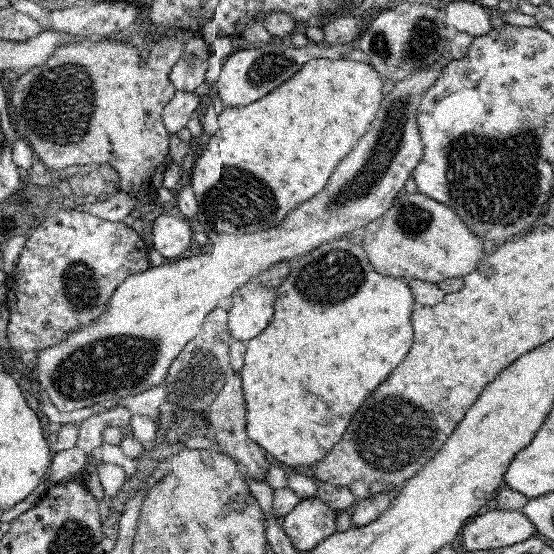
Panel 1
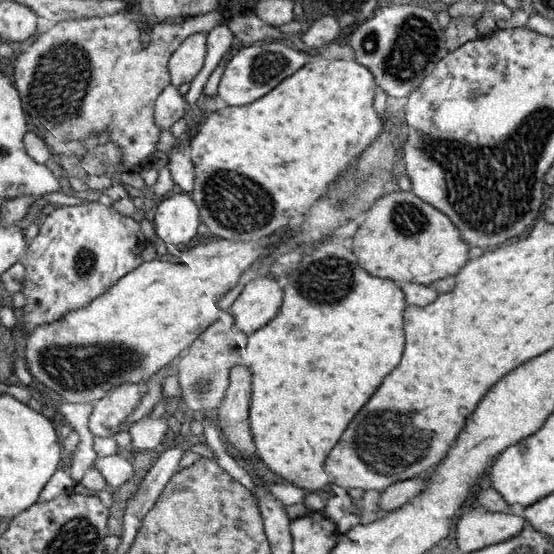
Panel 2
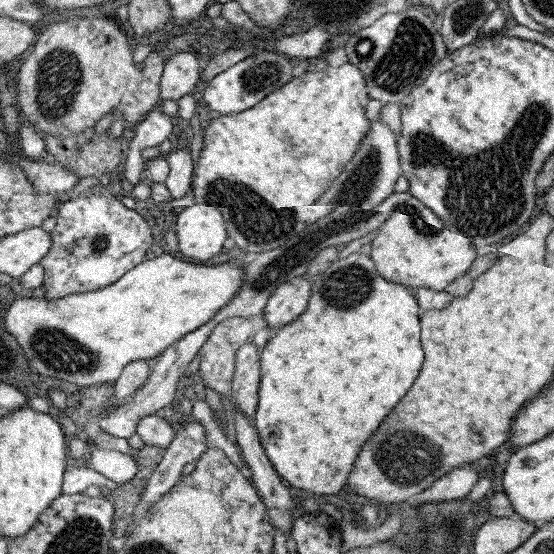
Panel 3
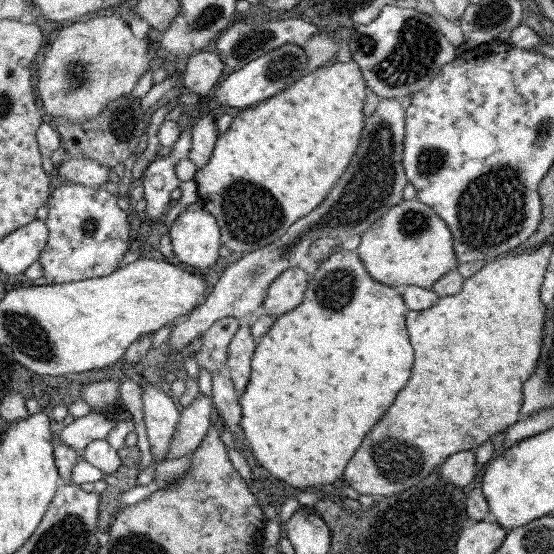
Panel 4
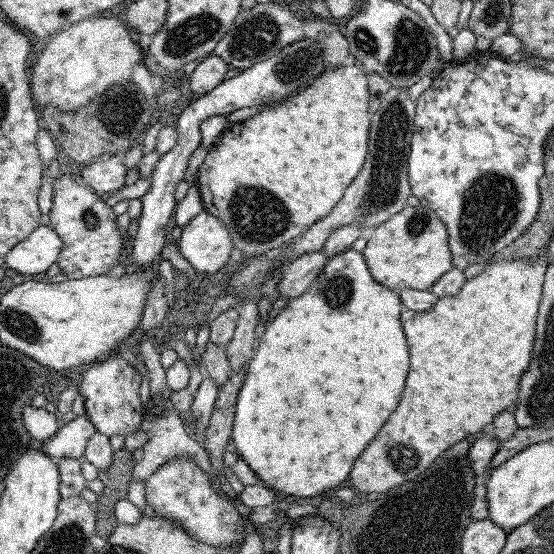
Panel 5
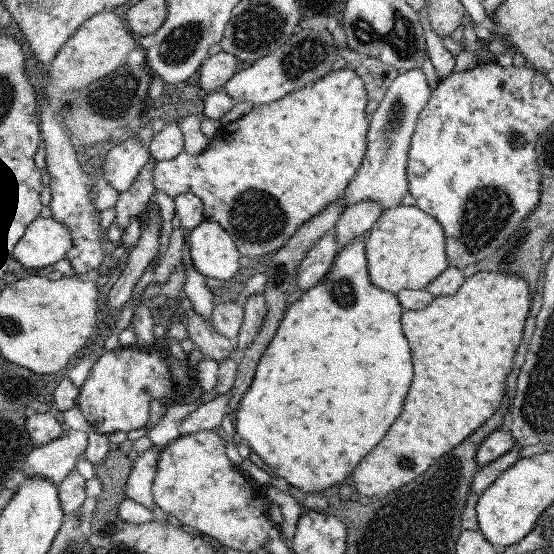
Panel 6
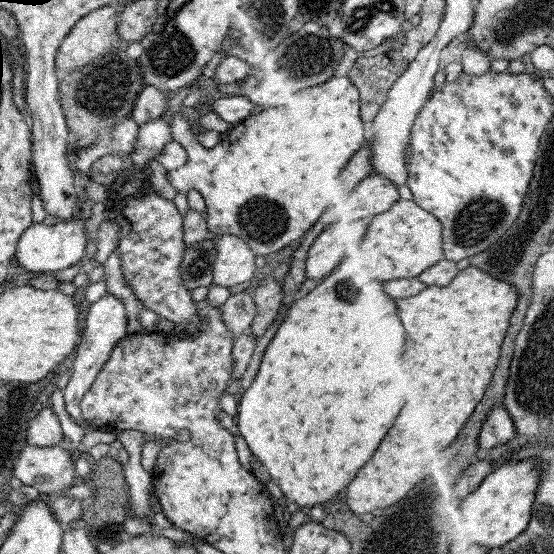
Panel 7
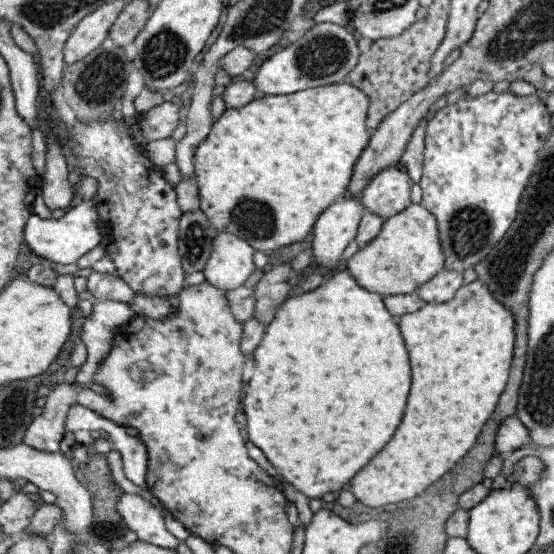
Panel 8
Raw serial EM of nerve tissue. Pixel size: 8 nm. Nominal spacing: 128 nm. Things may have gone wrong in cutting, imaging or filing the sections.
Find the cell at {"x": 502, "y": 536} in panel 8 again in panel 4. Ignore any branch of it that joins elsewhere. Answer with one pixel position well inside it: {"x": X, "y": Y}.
{"x": 534, "y": 479}

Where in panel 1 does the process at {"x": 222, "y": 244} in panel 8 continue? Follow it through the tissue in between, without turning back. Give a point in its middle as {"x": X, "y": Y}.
{"x": 173, "y": 236}

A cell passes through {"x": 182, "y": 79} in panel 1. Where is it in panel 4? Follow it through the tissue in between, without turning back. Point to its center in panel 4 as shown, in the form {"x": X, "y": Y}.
{"x": 203, "y": 71}

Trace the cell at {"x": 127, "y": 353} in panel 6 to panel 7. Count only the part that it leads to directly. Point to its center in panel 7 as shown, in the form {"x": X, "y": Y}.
{"x": 159, "y": 383}

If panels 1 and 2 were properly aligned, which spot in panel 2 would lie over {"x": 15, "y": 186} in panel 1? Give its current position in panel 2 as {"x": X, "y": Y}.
{"x": 19, "y": 184}

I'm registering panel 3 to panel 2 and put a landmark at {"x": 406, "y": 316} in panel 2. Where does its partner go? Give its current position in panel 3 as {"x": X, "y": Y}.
{"x": 422, "y": 323}

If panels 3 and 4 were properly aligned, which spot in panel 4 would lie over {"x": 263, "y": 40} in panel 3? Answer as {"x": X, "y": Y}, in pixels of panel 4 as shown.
{"x": 278, "y": 33}

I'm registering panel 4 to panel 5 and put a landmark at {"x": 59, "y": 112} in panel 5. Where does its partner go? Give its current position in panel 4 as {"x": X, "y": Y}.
{"x": 65, "y": 109}

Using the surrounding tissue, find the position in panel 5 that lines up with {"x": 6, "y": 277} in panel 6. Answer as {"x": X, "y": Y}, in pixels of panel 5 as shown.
{"x": 10, "y": 279}

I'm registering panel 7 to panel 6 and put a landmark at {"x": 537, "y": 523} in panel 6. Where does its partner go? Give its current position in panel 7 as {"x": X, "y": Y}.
{"x": 528, "y": 516}

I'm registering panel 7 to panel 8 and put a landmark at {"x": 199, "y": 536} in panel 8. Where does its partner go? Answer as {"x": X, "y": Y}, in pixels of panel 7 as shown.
{"x": 200, "y": 540}

